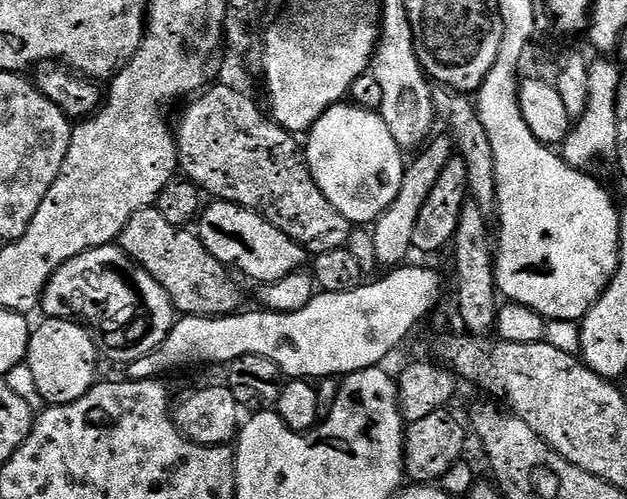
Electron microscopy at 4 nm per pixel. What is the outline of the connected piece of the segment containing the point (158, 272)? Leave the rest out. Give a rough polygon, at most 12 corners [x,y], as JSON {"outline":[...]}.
{"outline":[[155,206],[118,246],[181,316],[235,315],[240,291],[195,230]]}

